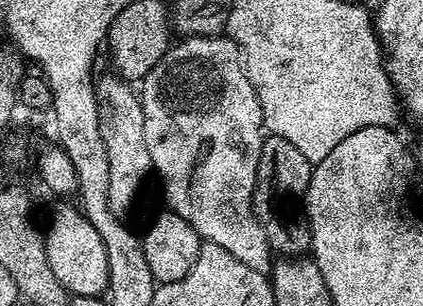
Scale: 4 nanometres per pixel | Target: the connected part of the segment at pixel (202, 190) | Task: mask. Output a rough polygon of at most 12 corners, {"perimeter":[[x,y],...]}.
{"perimeter":[[228,36],[139,85],[168,208],[268,274],[263,112]]}

